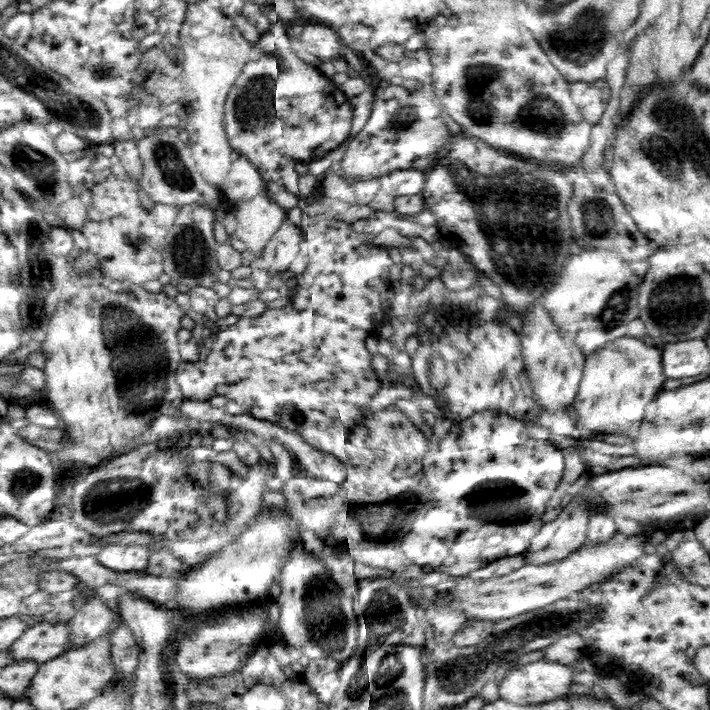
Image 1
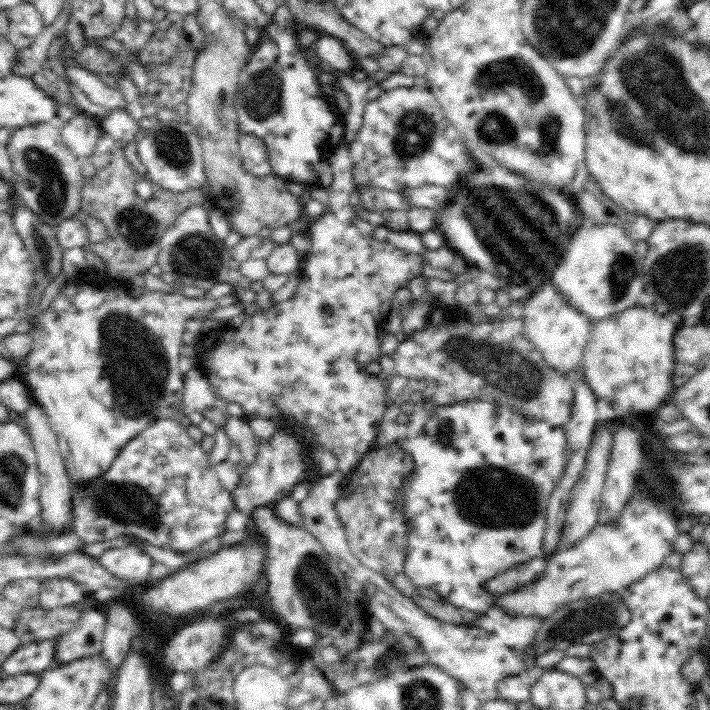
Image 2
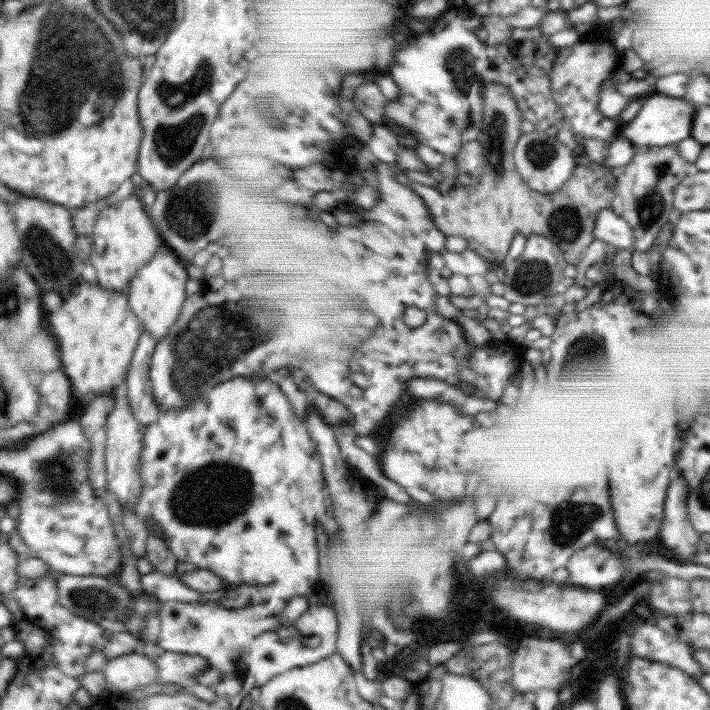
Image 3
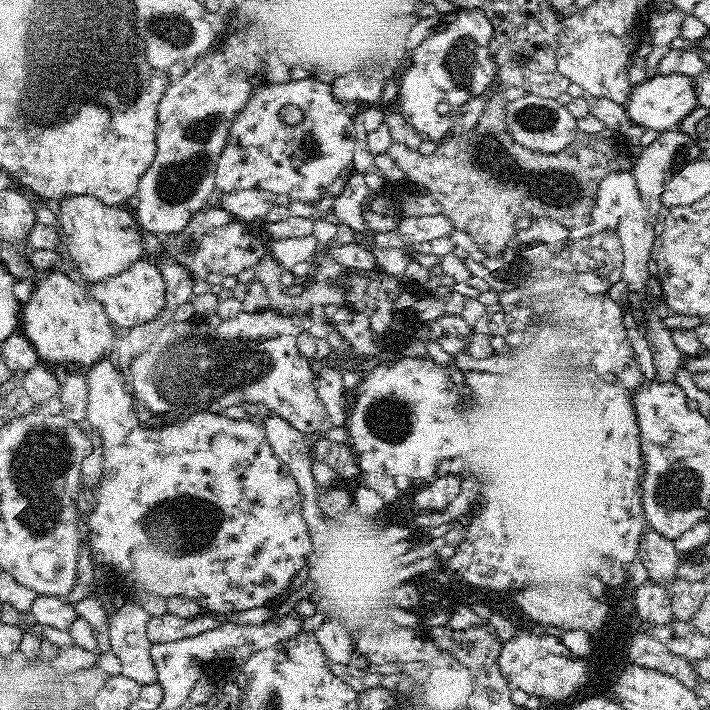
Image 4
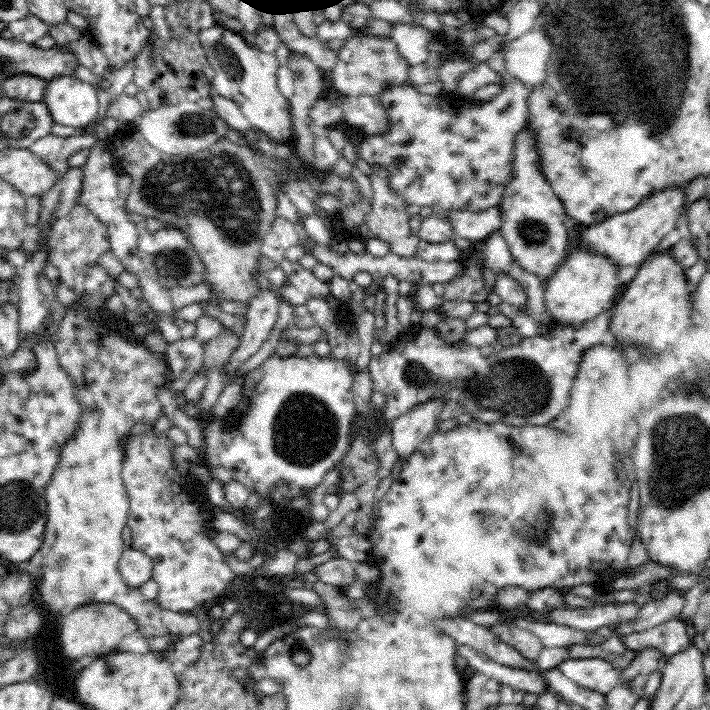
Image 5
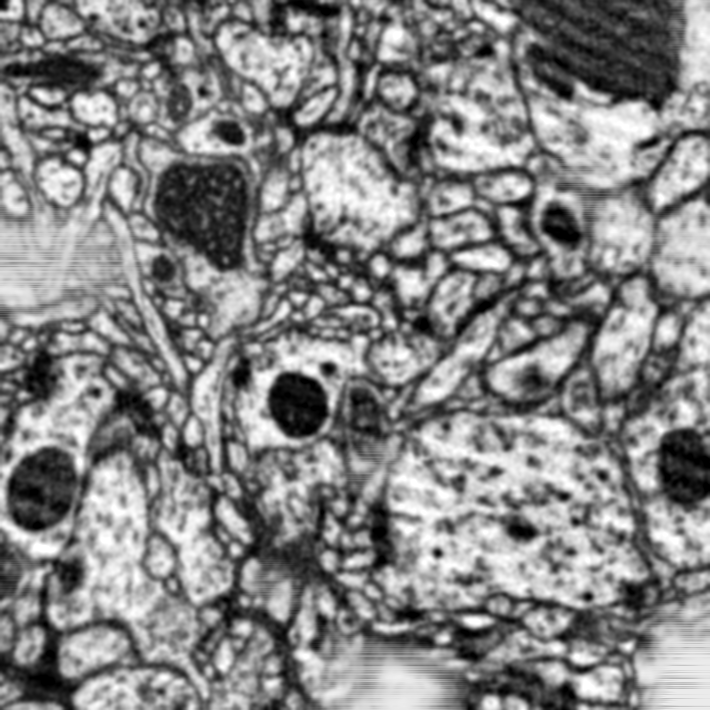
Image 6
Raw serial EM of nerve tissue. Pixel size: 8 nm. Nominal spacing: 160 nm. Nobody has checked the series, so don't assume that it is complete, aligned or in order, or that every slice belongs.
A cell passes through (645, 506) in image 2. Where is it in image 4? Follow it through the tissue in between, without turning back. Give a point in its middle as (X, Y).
(40, 463)

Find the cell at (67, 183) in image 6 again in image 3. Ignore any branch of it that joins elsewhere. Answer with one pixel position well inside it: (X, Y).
(708, 190)

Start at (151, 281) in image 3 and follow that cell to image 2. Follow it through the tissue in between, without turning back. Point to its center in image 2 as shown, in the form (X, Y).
(560, 335)

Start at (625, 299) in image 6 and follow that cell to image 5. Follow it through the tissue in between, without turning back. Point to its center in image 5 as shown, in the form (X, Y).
(600, 396)

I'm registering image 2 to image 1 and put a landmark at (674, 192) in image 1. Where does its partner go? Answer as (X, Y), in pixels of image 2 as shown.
(663, 174)

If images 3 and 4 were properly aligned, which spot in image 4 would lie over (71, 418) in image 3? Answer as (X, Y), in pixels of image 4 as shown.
(55, 414)

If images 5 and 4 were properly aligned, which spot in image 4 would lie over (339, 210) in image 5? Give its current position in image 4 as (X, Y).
(371, 194)

